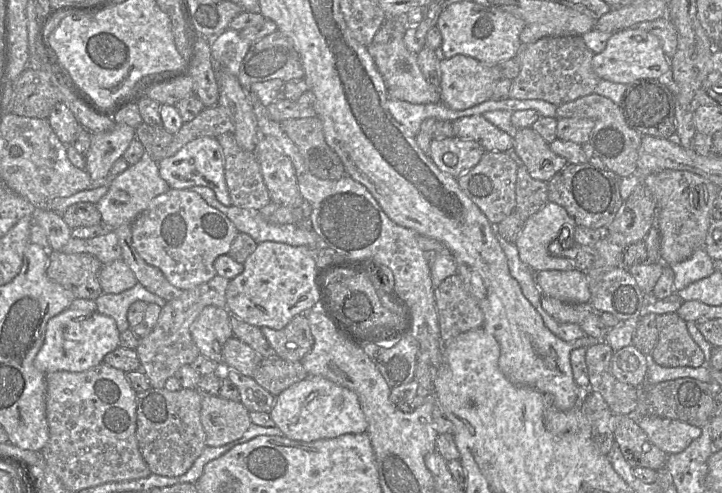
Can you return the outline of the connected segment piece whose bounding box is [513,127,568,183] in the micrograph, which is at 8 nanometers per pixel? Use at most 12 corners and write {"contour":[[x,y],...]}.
{"contour":[[531,127],[513,151],[534,179],[548,183],[568,164]]}

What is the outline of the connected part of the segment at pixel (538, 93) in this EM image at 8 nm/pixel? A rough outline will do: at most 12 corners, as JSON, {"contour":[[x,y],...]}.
{"contour":[[581,36],[521,44],[508,98],[558,107],[602,80]]}

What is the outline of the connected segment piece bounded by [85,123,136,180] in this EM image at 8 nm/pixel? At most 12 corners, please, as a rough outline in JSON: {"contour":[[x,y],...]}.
{"contour":[[116,123],[91,132],[85,155],[90,177],[107,178],[135,138],[135,128]]}

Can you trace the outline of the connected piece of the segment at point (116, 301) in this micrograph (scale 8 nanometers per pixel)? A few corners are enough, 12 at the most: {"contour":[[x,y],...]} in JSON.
{"contour":[[137,282],[119,294],[102,293],[97,312],[112,317],[118,331],[130,329],[127,313],[135,301],[167,301]]}

